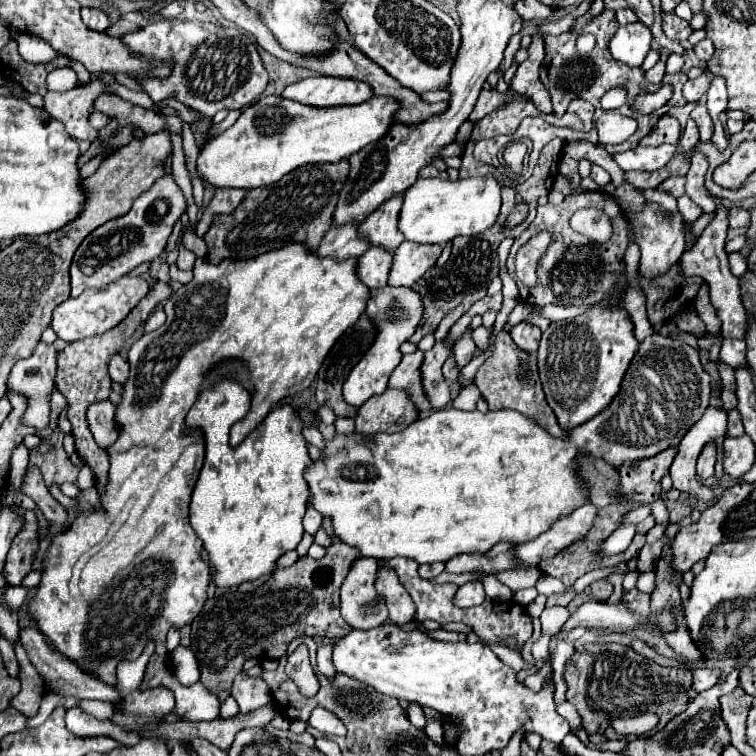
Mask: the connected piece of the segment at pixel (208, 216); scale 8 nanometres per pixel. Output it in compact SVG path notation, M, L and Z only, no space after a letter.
M217 189L213 199L209 201L209 205L205 207L201 219L197 221L197 231L201 229L201 233L207 233L211 223L213 223L213 219L217 215L229 215L229 213L233 213L239 207L239 203L245 197L245 193L247 191L241 191L241 189Z

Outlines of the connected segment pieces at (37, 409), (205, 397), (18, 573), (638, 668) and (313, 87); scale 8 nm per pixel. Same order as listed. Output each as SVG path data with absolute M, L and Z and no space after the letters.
M45 341L37 343L37 347L29 359L15 363L7 385L15 391L21 391L29 401L29 409L23 415L25 425L33 425L37 429L47 427L47 423L49 423L49 393L55 387L55 373L57 373L57 349L55 349L55 345L47 345Z
M221 381L213 389L205 389L187 415L187 425L199 427L207 445L205 465L191 497L189 521L209 555L211 581L217 587L235 587L273 573L283 545L285 551L299 545L301 519L311 497L303 479L311 457L295 409L287 405L273 409L237 449L229 445L229 429L247 415L249 403L251 395L239 383Z
M19 507L17 513L23 519L23 527L19 529L17 537L13 537L11 549L5 561L5 577L9 585L21 585L23 577L31 571L31 563L33 563L37 543L39 543L35 513L23 507Z
M617 643L605 645L579 645L575 647L573 657L565 665L563 679L567 683L567 701L575 703L577 713L581 715L581 725L589 735L595 735L605 719L615 717L631 717L637 713L651 711L659 717L659 727L665 727L675 715L685 711L687 699L685 695L677 695L677 699L669 699L665 693L667 681L677 681L689 687L691 673L675 667L661 667L655 661L635 653L631 647L623 647Z
M315 75L301 79L281 93L283 99L293 99L309 107L341 107L365 103L371 99L373 91L367 83L355 79L339 79L327 75Z

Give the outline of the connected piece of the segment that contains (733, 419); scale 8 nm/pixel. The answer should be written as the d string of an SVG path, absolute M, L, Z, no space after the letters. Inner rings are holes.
M733 409L729 411L729 429L727 429L727 435L729 437L741 437L745 431L743 431L743 423L739 419L739 411Z

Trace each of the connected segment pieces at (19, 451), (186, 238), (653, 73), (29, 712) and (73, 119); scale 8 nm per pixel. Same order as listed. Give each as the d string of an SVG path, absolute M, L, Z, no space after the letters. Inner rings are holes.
M21 443L19 447L15 447L13 455L11 455L11 475L9 475L9 483L15 491L19 491L23 477L25 477L25 469L29 463L29 449Z
M187 229L187 231L183 233L183 247L185 247L187 251L195 253L195 257L205 257L205 255L207 255L207 245L205 245L205 241L203 241L201 237L197 237L197 235L193 233L193 229Z
M658 61L656 65L645 72L648 81L654 84L660 84L665 76L665 63Z
M17 639L17 643L15 643L14 651L20 668L22 668L22 670L20 670L19 678L23 688L21 689L21 693L19 693L19 695L17 695L17 697L11 701L11 707L15 707L17 711L21 711L21 713L23 713L23 715L27 715L27 717L35 717L35 715L37 715L37 711L39 711L41 697L43 697L44 682L42 677L36 671L35 667L33 667L29 661L23 645L19 643L19 639Z
M101 79L91 81L85 87L75 87L65 93L47 91L45 99L45 111L51 113L53 119L61 121L65 125L65 131L79 141L94 142L98 131L89 124L89 117L95 111L93 103L103 93L113 93L109 85L105 85Z

